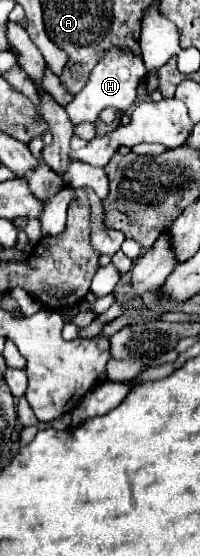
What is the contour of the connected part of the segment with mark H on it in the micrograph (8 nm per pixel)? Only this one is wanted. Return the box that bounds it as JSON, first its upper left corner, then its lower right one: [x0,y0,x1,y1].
[64,49,144,125]

